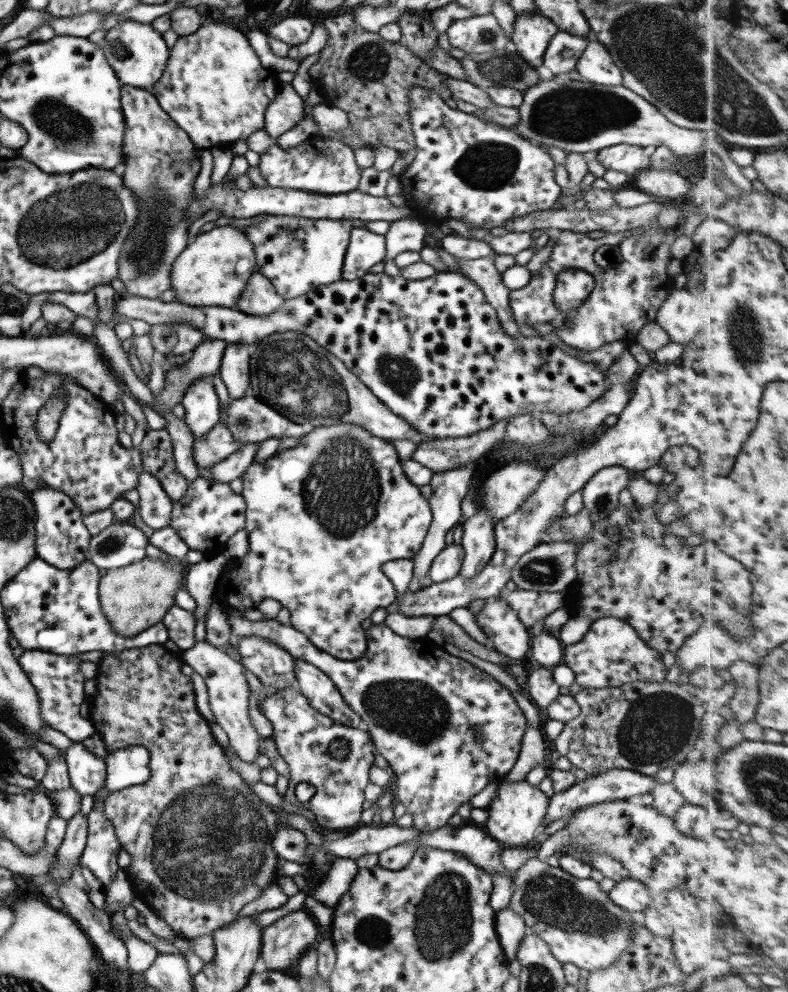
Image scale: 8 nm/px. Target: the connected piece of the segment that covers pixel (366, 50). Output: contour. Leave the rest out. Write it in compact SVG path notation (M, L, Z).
M342 10L334 17L325 20L329 32L326 46L319 52L319 59L310 67L308 74L318 85L324 104L341 108L349 118L349 126L362 140L370 140L372 146L387 146L397 150L402 156L412 155L415 138L409 119L409 92L412 87L432 89L444 100L452 98L452 92L443 82L446 76L432 69L420 60L410 49L398 42L384 40L378 33L364 30L356 21L352 10Z

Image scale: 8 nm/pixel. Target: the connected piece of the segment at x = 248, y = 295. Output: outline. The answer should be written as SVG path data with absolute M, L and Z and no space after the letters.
M255 273L248 279L237 308L246 315L265 316L276 313L276 310L282 307L284 300L276 293L268 278Z

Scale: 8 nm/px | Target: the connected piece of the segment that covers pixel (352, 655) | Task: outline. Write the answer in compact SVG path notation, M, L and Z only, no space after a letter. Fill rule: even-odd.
M338 424L338 426L320 426L314 432L300 438L300 443L293 448L277 451L274 456L264 462L253 462L243 474L243 491L241 495L247 504L245 512L245 531L247 532L250 550L244 558L235 562L233 569L223 573L219 590L226 594L234 594L240 602L239 608L234 609L239 614L254 610L264 598L274 598L291 614L291 625L303 632L310 642L330 653L340 660L354 660L360 658L367 649L366 630L362 629L363 620L370 618L376 608L387 608L396 598L396 589L383 571L385 562L398 559L413 559L424 542L427 530L433 519L433 514L427 499L420 493L420 489L412 484L404 474L401 458L392 442L374 436L369 429L355 424Z

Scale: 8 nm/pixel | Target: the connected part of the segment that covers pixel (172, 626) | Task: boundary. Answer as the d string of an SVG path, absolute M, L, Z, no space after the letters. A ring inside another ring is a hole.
M174 605L165 612L162 622L167 628L169 639L175 642L182 652L192 648L198 642L194 638L196 626L194 612Z

